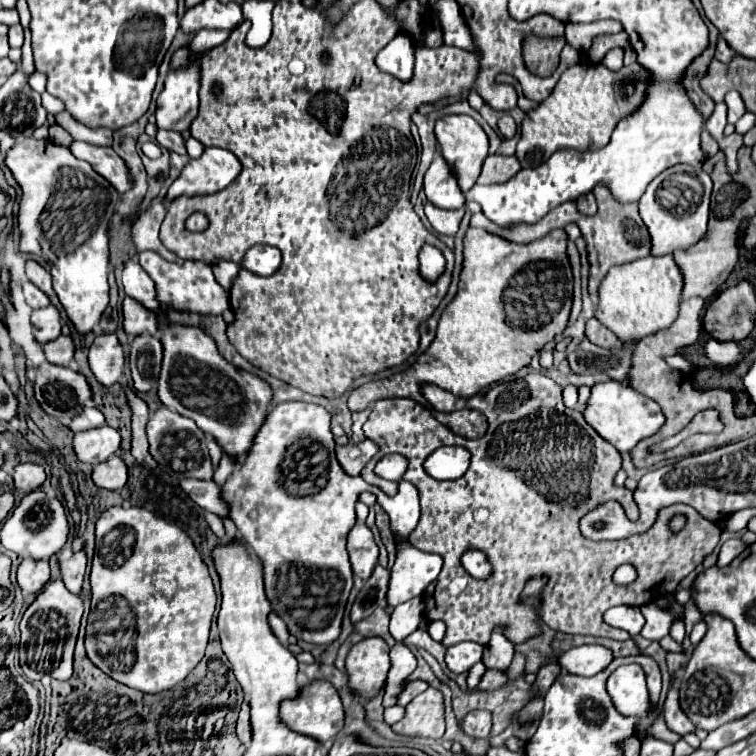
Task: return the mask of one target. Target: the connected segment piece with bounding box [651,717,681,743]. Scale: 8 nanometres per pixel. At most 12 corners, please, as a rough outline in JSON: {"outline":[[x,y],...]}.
{"outline":[[661,717],[653,723],[651,733],[657,739],[677,743],[681,737],[665,727]]}

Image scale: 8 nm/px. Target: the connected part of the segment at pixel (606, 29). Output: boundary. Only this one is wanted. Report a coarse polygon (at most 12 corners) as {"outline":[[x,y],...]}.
{"outline":[[613,19],[567,23],[567,43],[585,53],[595,37],[623,31]]}

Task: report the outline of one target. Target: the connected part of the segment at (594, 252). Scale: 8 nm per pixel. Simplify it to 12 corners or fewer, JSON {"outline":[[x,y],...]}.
{"outline":[[604,185],[599,211],[577,215],[587,243],[589,293],[609,267],[647,257],[637,203],[617,203]]}

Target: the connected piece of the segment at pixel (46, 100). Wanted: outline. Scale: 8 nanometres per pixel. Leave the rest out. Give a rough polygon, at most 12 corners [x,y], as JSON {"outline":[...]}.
{"outline":[[47,91],[41,95],[51,117],[65,109],[65,103]]}

